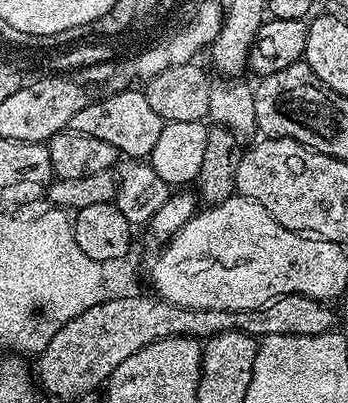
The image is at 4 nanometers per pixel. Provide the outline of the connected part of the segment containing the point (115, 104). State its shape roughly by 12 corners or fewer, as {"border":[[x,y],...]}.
{"border":[[127,87],[91,100],[69,128],[149,158],[163,119]]}

